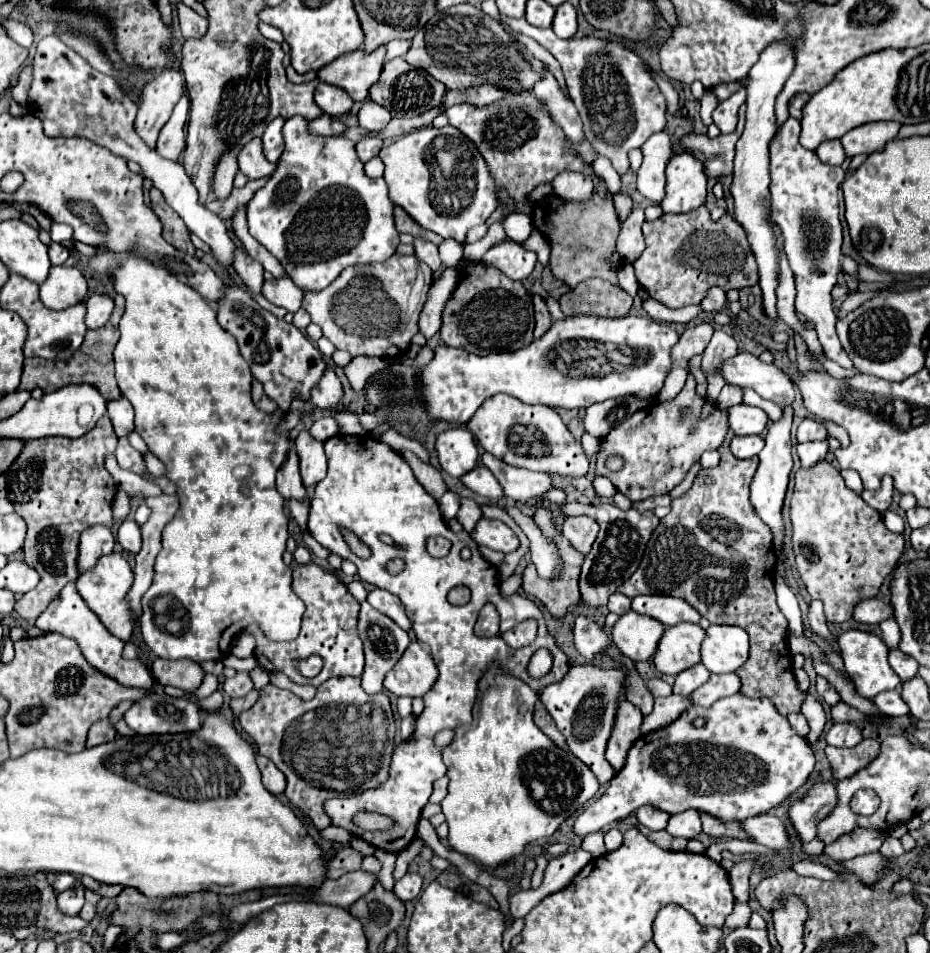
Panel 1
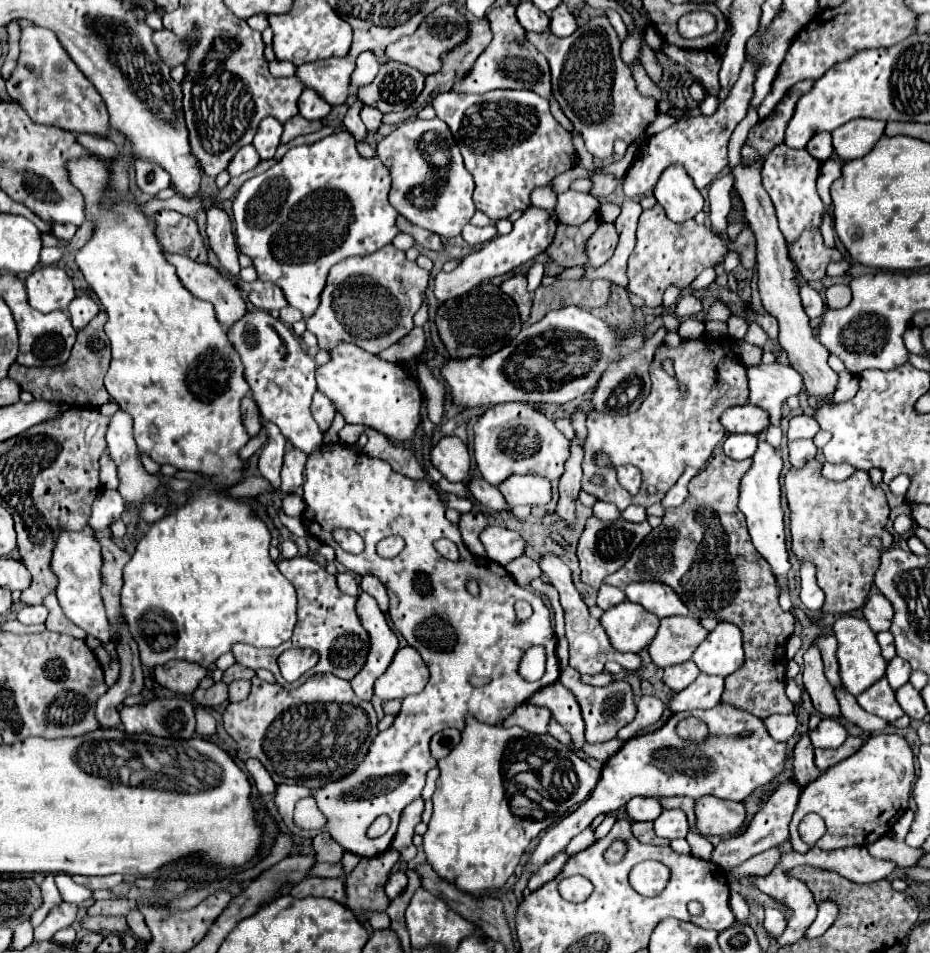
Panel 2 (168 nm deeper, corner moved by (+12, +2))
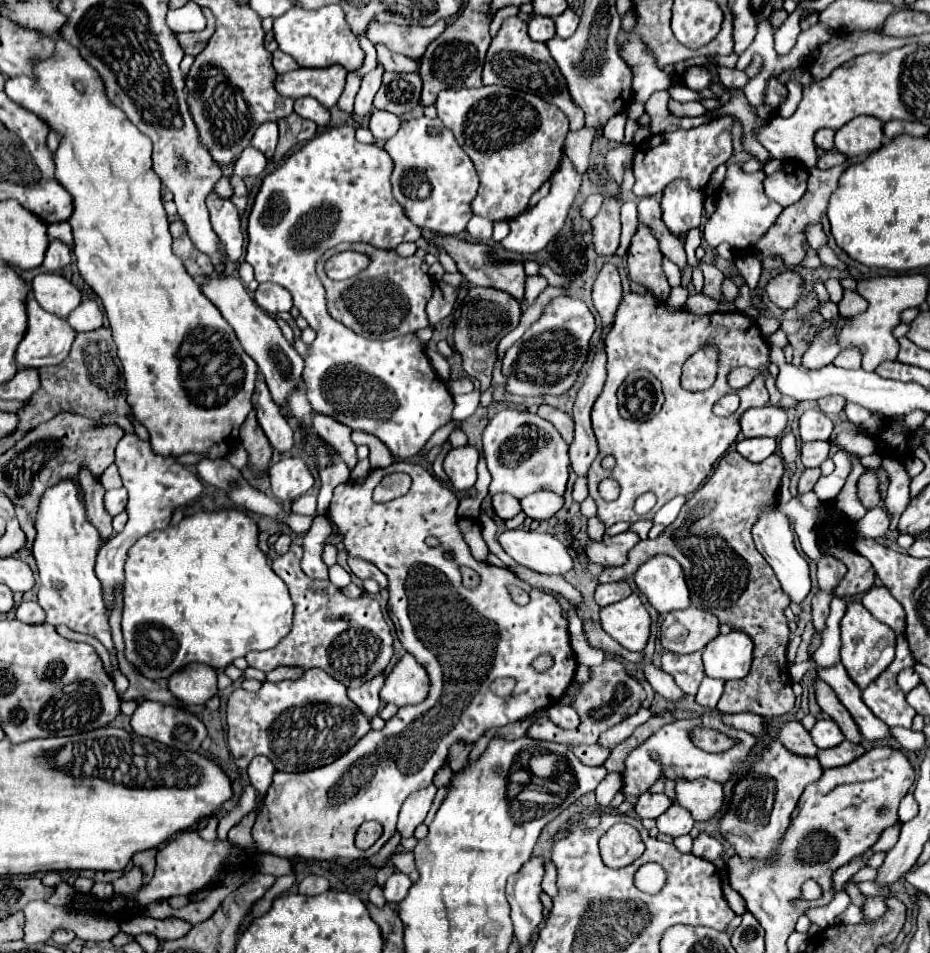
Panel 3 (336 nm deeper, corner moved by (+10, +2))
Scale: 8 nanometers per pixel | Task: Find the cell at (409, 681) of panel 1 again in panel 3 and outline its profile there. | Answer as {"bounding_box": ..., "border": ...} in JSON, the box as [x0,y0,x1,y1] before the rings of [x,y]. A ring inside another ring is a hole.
{"bounding_box":[381,655,429,707],"border":[[[403,655],[399,663],[393,667],[385,685],[381,689],[381,699],[387,703],[395,703],[397,707],[417,705],[429,693],[429,677],[423,665],[419,665],[413,655]]]}

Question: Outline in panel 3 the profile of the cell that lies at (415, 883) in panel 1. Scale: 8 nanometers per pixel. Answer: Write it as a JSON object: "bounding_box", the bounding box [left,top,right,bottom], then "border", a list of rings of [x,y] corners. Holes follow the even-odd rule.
{"bounding_box":[385,871,411,903],"border":[[[395,871],[389,879],[387,879],[387,883],[385,883],[385,899],[389,901],[389,903],[401,903],[405,897],[407,897],[407,893],[409,893],[409,889],[411,889],[411,879],[407,877],[407,875],[403,875],[403,873],[399,873],[399,871]]]}

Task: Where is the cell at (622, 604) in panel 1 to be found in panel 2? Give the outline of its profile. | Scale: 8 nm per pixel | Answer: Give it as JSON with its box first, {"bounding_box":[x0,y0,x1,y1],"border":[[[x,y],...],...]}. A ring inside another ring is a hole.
{"bounding_box":[597,585,625,611],"border":[[[601,585],[599,589],[599,595],[597,595],[597,605],[607,611],[611,607],[615,607],[617,603],[621,603],[625,597],[623,597],[623,591],[621,589],[615,589],[611,585]]]}

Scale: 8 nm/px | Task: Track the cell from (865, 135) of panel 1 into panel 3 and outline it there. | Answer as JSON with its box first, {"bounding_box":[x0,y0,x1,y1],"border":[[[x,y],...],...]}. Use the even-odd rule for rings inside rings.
{"bounding_box":[835,117,883,155],"border":[[[857,117],[835,133],[835,147],[843,155],[861,155],[879,149],[883,143],[883,123],[877,117]]]}

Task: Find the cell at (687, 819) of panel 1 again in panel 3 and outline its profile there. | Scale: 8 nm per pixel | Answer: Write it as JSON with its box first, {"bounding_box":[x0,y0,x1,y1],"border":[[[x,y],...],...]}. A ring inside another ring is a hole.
{"bounding_box":[657,803,693,837],"border":[[[673,803],[659,819],[657,819],[657,827],[659,833],[671,835],[671,837],[679,837],[679,835],[687,835],[693,829],[693,817],[687,809],[681,809],[681,805]]]}

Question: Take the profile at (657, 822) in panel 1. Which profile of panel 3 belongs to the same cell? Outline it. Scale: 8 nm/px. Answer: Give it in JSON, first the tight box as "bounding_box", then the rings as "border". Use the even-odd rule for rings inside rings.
{"bounding_box":[635,793,673,819],"border":[[[643,793],[643,795],[637,799],[635,813],[637,813],[637,817],[639,817],[639,819],[645,819],[645,817],[657,819],[657,817],[659,817],[661,813],[665,813],[671,805],[673,805],[673,801],[671,801],[667,795]]]}

